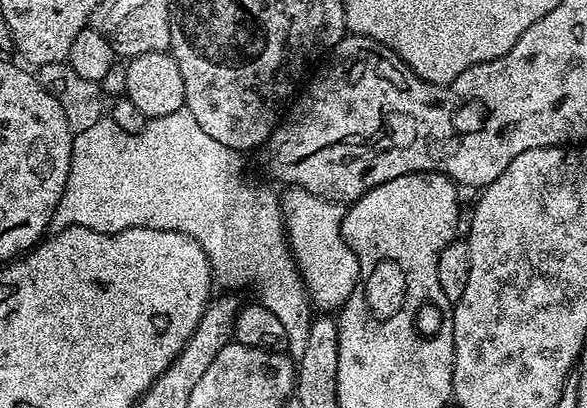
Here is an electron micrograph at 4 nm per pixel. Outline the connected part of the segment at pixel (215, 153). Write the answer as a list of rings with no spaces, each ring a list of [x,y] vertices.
[[[185,108],[168,112],[168,116],[149,119],[138,134],[129,134],[120,124],[104,116],[92,124],[92,128],[75,133],[72,164],[52,226],[55,231],[79,226],[105,234],[124,232],[128,228],[156,228],[190,234],[200,248],[204,248],[213,281],[217,285],[219,282],[223,291],[238,292],[241,286],[250,286],[254,282],[258,289],[257,301],[284,324],[285,349],[289,357],[296,360],[304,356],[304,348],[308,348],[312,303],[286,241],[279,195],[253,182],[242,167],[242,158],[239,151],[220,144],[220,140],[212,140],[212,136],[196,124],[196,116]]]

